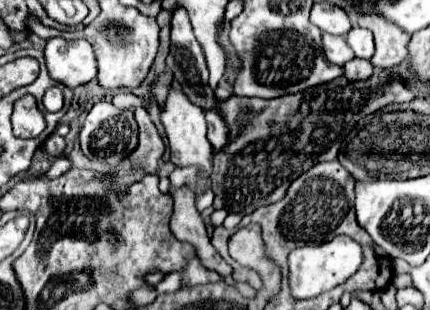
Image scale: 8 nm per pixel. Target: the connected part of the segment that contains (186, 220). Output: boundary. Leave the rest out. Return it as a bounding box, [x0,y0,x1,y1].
[171,188,233,276]

